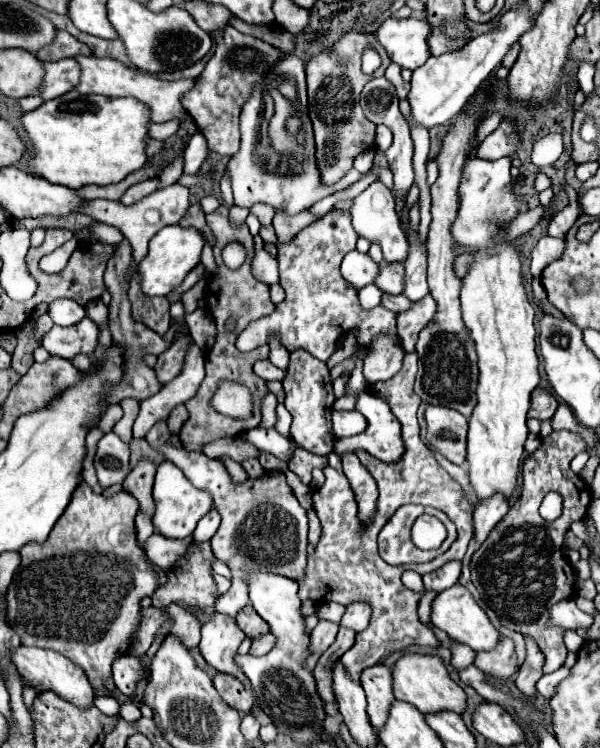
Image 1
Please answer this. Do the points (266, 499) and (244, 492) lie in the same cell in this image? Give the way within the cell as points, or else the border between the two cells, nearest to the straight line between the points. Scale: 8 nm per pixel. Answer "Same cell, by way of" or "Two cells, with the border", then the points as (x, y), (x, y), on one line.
Same cell, by way of (255, 500)

